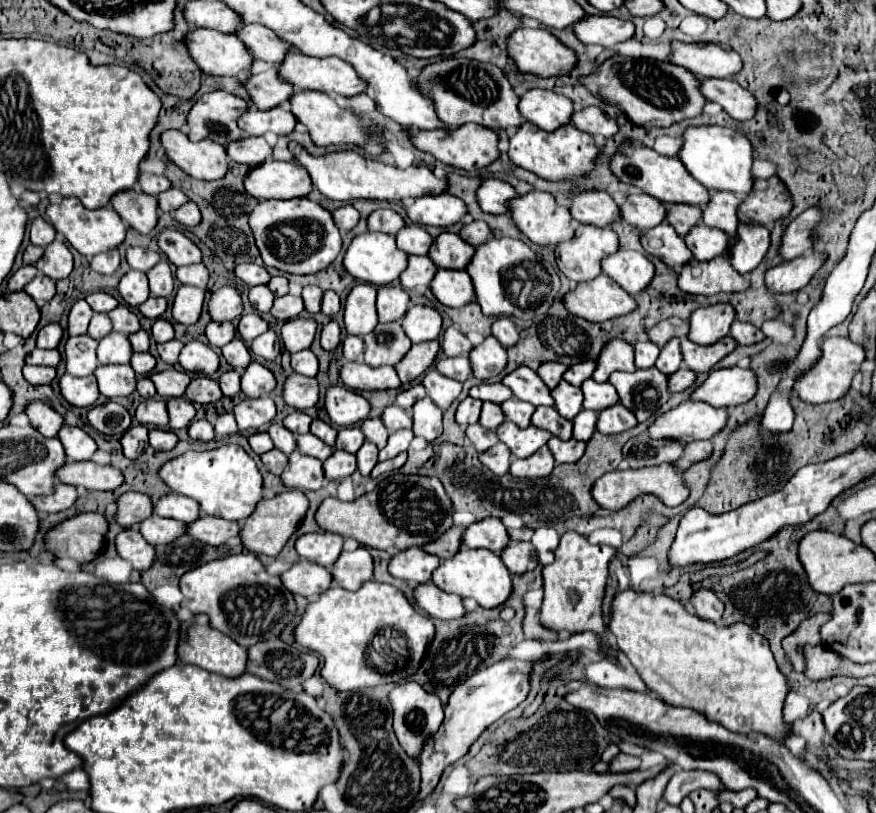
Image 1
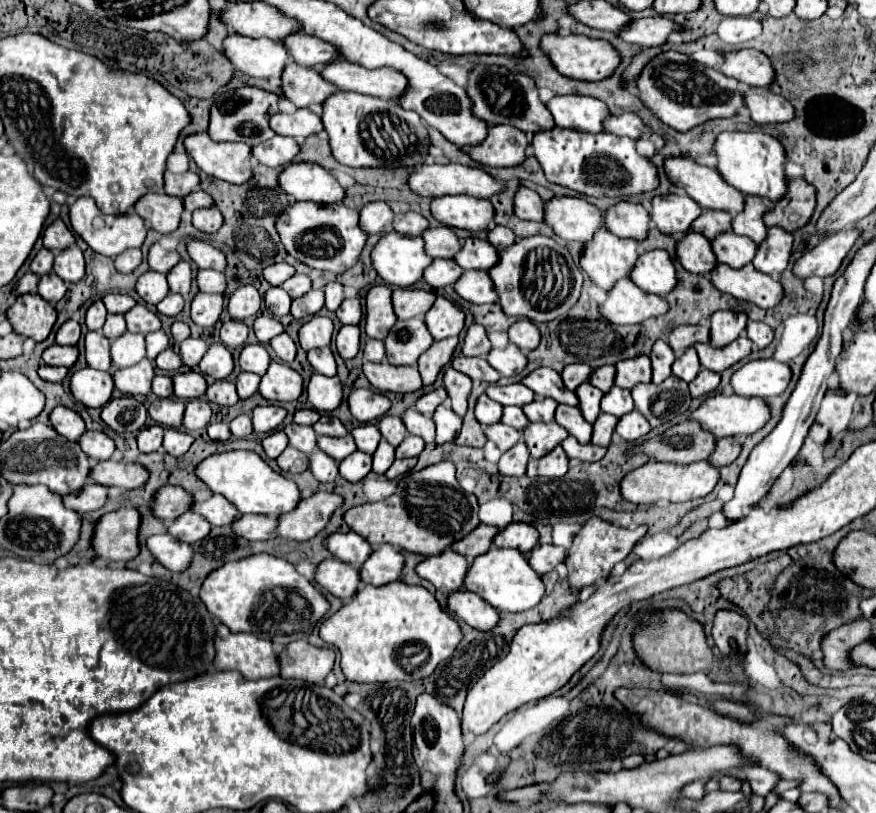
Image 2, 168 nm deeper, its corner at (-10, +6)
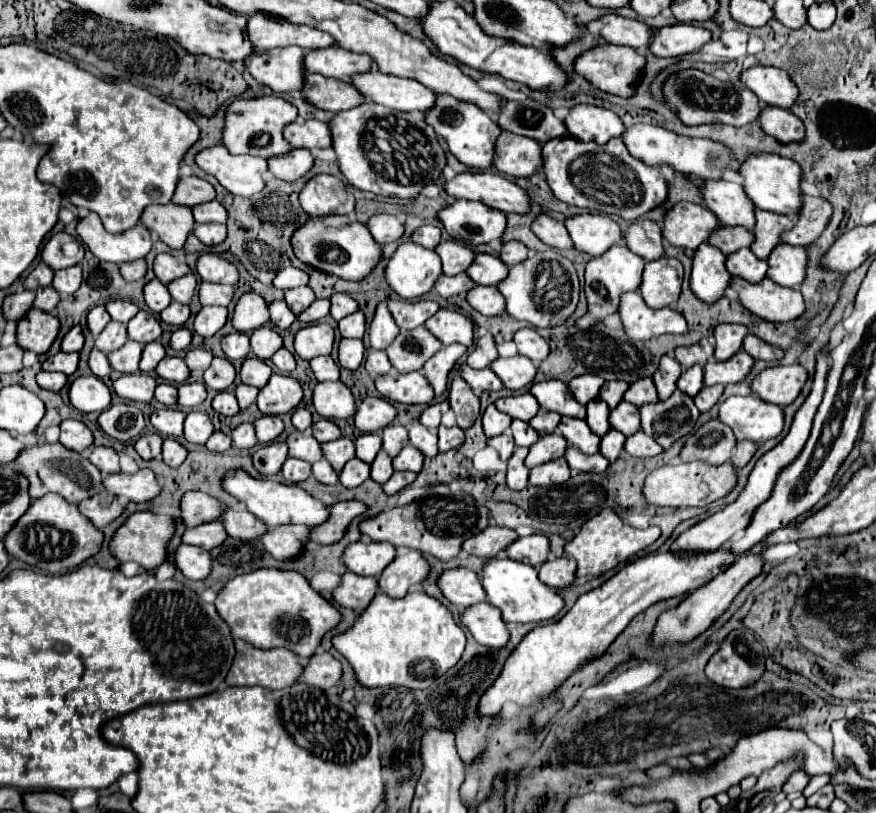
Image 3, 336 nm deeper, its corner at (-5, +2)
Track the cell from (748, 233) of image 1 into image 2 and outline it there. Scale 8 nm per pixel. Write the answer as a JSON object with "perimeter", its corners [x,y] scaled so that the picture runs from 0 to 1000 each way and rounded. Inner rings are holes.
{"perimeter":[[[881,278],[877,280],[877,288],[872,293],[872,325],[861,325],[861,330],[872,337],[881,335],[890,337],[900,327],[902,310],[904,310],[904,288]]]}

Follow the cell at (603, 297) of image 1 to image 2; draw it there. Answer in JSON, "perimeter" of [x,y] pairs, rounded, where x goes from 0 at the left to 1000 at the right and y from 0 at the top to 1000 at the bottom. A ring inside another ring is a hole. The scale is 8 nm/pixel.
{"perimeter":[[[710,342],[694,359],[689,374],[685,374],[685,386],[699,399],[726,399],[742,389],[753,389],[763,384],[763,374],[747,362],[735,362],[719,342]]]}

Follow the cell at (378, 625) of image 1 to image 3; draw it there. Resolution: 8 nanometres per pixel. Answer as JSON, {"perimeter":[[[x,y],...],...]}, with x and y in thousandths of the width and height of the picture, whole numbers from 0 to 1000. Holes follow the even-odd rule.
{"perimeter":[[[433,728],[421,748],[408,760],[405,770],[380,785],[380,795],[398,812],[408,836],[414,844],[462,844],[471,849],[490,846],[492,839],[517,822],[531,800],[531,777],[517,763],[517,755],[499,738],[485,728],[471,728],[462,736],[444,736]]]}

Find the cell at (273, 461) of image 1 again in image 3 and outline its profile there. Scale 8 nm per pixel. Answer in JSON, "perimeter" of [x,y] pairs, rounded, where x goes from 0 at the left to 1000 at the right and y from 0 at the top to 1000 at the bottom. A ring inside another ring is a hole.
{"perimeter":[[[328,563],[328,568],[323,571],[323,578],[321,578],[321,585],[325,588],[325,593],[332,593],[332,595],[346,593],[355,585],[355,571],[339,566],[339,563]]]}

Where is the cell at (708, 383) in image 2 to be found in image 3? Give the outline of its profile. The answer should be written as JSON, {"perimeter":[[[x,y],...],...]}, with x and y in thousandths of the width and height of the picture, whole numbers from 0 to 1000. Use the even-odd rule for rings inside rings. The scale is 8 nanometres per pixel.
{"perimeter":[[[818,472],[818,475],[805,475],[796,487],[793,487],[793,497],[800,507],[809,507],[823,490],[825,485],[825,475]]]}

